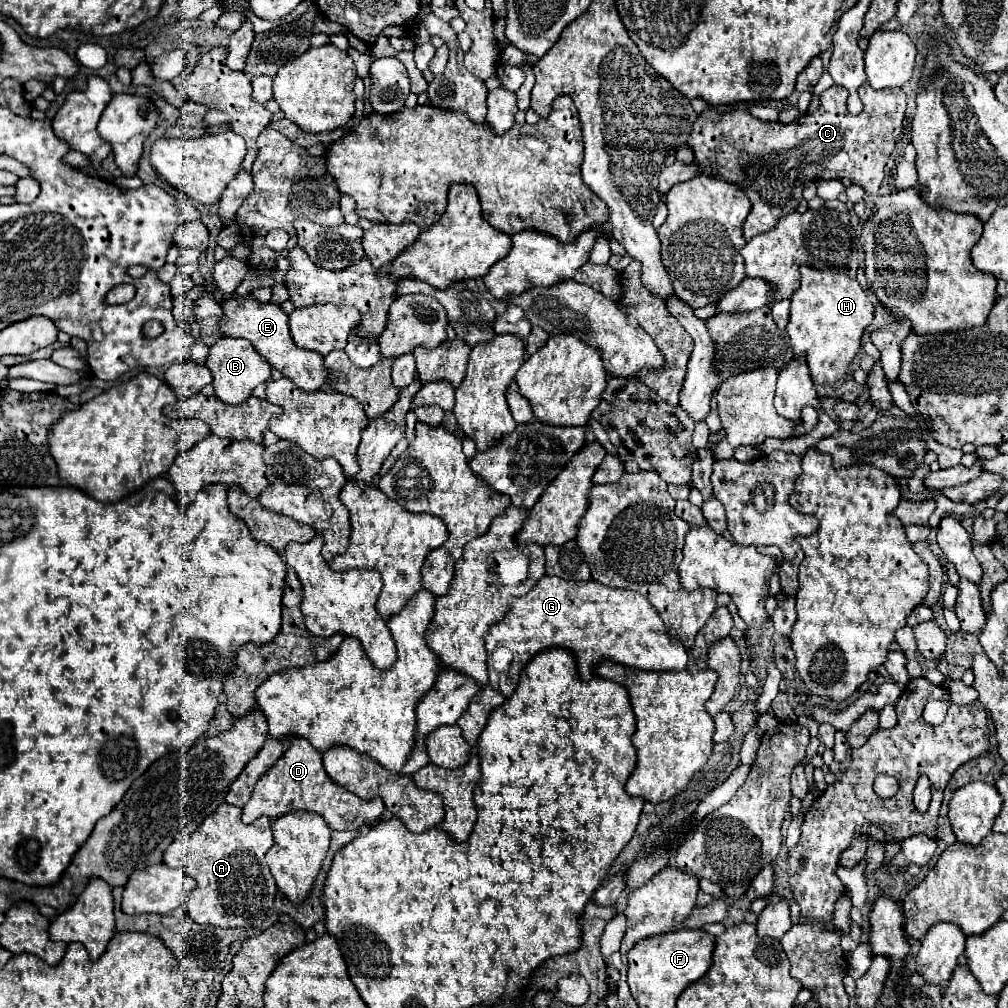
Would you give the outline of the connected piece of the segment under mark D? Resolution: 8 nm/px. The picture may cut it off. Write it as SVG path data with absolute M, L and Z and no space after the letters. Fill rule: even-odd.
M290 740L290 748L282 754L282 758L268 770L268 774L264 774L256 782L250 800L242 808L242 820L244 824L252 824L260 816L276 820L284 814L300 810L320 814L332 830L358 830L364 824L374 824L380 820L384 802L360 800L358 796L352 796L352 792L340 788L338 784L332 784L322 768L320 752L316 752L308 744L308 740Z

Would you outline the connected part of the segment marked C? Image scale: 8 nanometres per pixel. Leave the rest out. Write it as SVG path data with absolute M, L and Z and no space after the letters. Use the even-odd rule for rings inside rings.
M862 84L858 90L858 96L864 104L864 110L860 114L850 114L846 108L848 100L848 90L840 86L832 86L830 90L822 92L820 96L820 108L808 114L802 114L798 120L790 124L782 122L764 122L754 118L748 110L734 110L734 112L716 112L714 108L704 110L698 120L692 126L692 132L686 140L686 146L694 152L694 162L698 164L700 172L706 176L720 176L736 184L740 190L746 192L746 196L752 202L752 212L748 214L744 222L744 238L750 240L752 236L772 230L780 218L788 216L790 212L796 210L798 200L802 198L802 190L808 184L804 178L804 170L808 166L826 166L828 176L828 166L830 166L830 178L832 180L842 180L848 178L852 184L864 188L868 194L876 194L882 180L884 180L884 166L888 156L894 150L896 140L902 134L902 120L906 114L906 94L902 88L884 88L884 90L874 90L868 84Z

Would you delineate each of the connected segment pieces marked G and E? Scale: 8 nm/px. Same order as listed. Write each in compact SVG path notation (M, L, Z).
M544 576L540 582L536 582L532 592L528 592L526 596L520 596L512 604L508 614L500 622L490 626L488 634L484 636L484 642L486 642L488 672L490 672L488 684L492 688L496 688L500 694L504 694L506 698L512 696L514 688L518 686L522 668L536 654L540 654L546 648L554 648L554 646L566 648L574 654L580 680L590 680L594 676L594 666L600 660L612 660L616 664L624 664L630 668L656 670L656 672L686 670L686 662L688 662L688 650L678 640L672 640L664 632L664 624L662 624L656 608L652 608L652 604L648 604L648 600L644 596L640 596L638 592L608 588L594 580L574 582L574 580L554 578L554 576Z
M232 296L222 302L222 310L224 310L224 314L218 322L222 336L250 340L252 346L256 348L256 352L260 356L264 356L286 378L290 378L298 388L302 388L304 392L314 392L328 382L328 372L324 372L322 356L318 352L308 352L308 350L296 348L294 340L290 338L288 316L280 306L270 304L270 302L268 304L258 302L252 296Z

